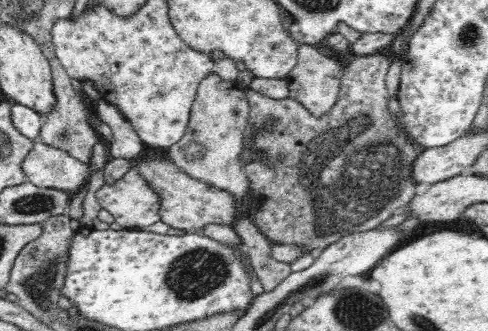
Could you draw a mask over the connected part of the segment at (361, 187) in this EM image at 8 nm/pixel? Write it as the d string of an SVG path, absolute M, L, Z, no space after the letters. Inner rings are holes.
M377 53L354 56L343 69L336 106L321 119L314 118L302 104L291 98L271 99L254 89L244 88L253 125L262 127L268 119L279 123L273 132L257 134L252 146L259 151L268 151L273 159L279 159L281 163L268 167L253 162L243 167L250 180L249 193L256 198L256 209L252 211L251 220L270 242L295 245L301 249L302 256L317 254L346 235L377 229L380 223L413 198L416 183L413 183L409 173L422 149L415 147L401 133L395 115L387 109L389 94L385 79L392 62L387 56Z

